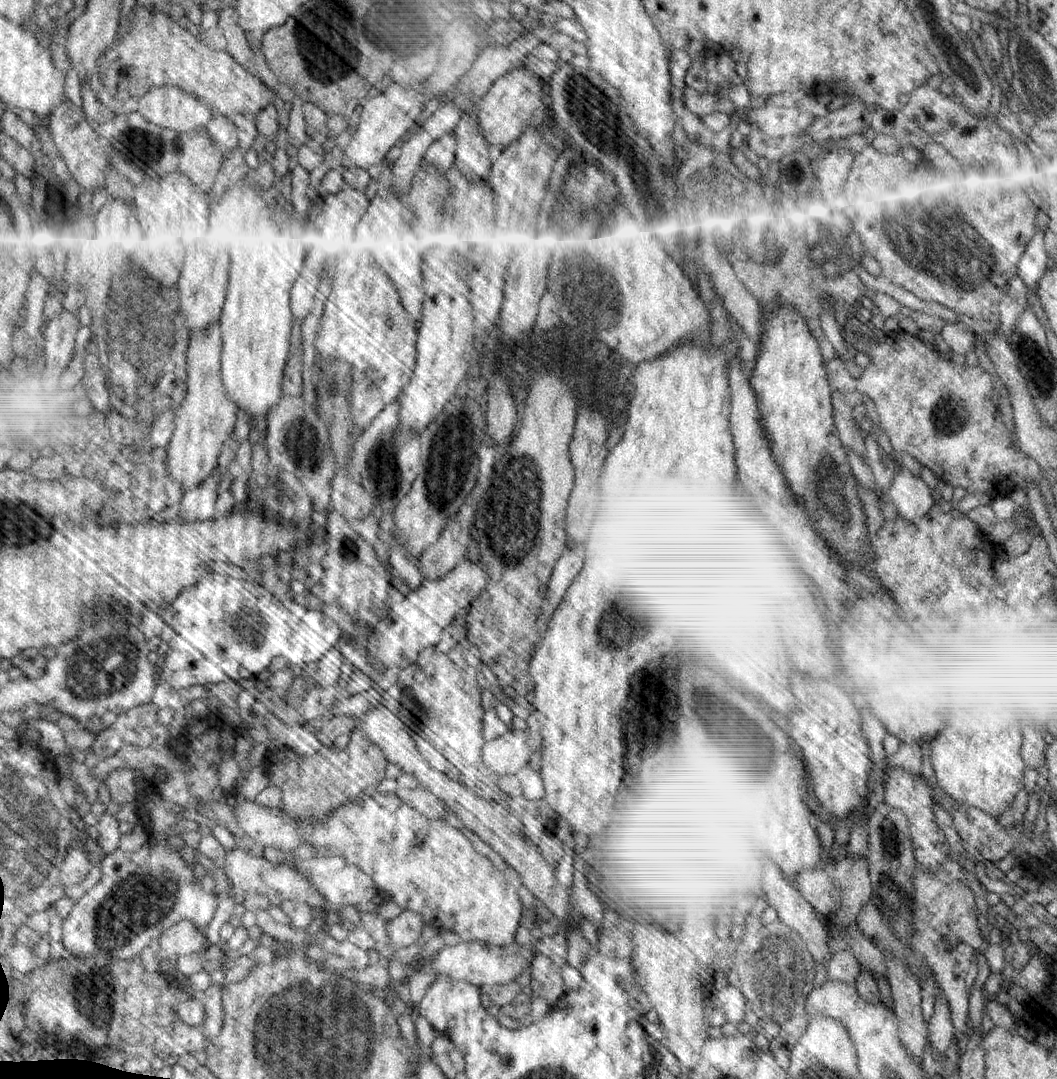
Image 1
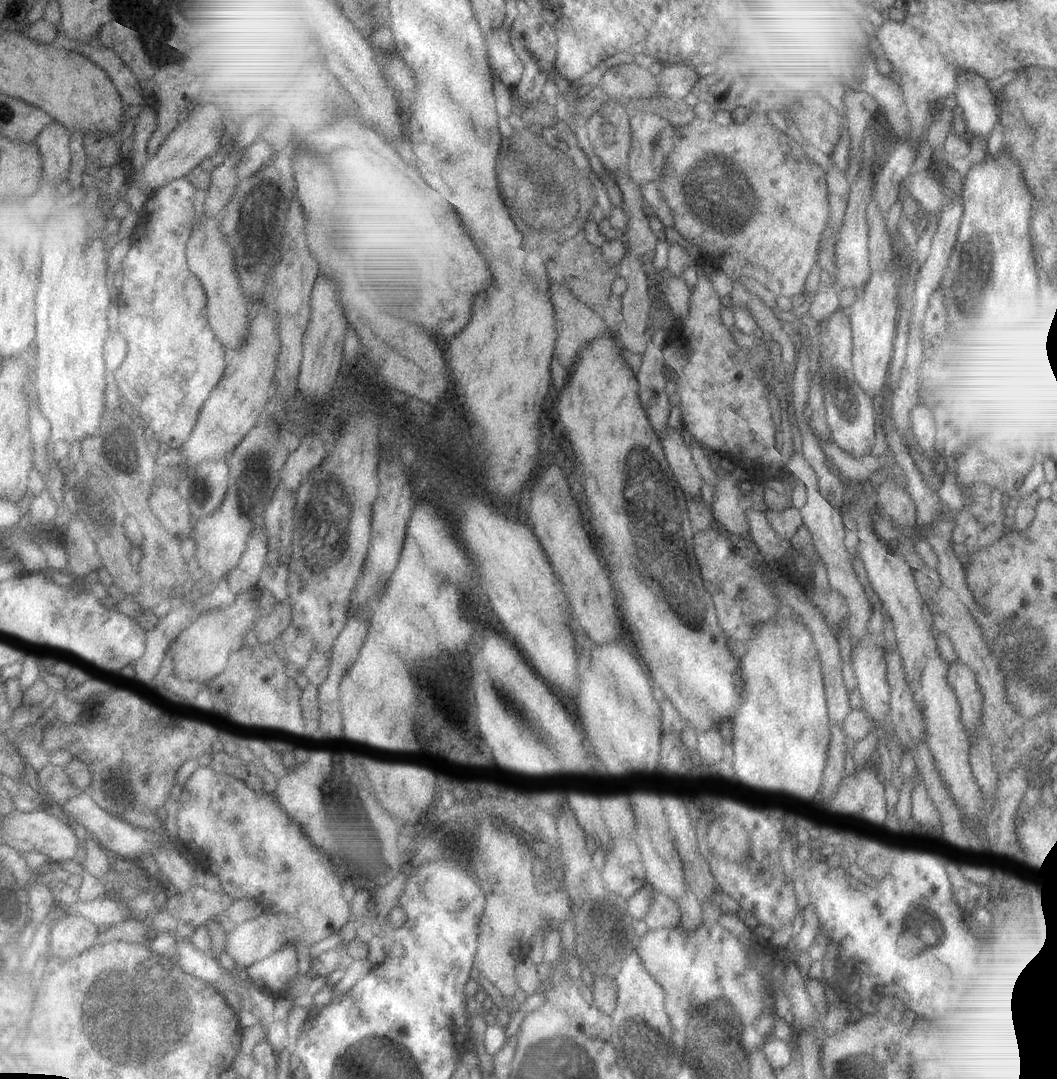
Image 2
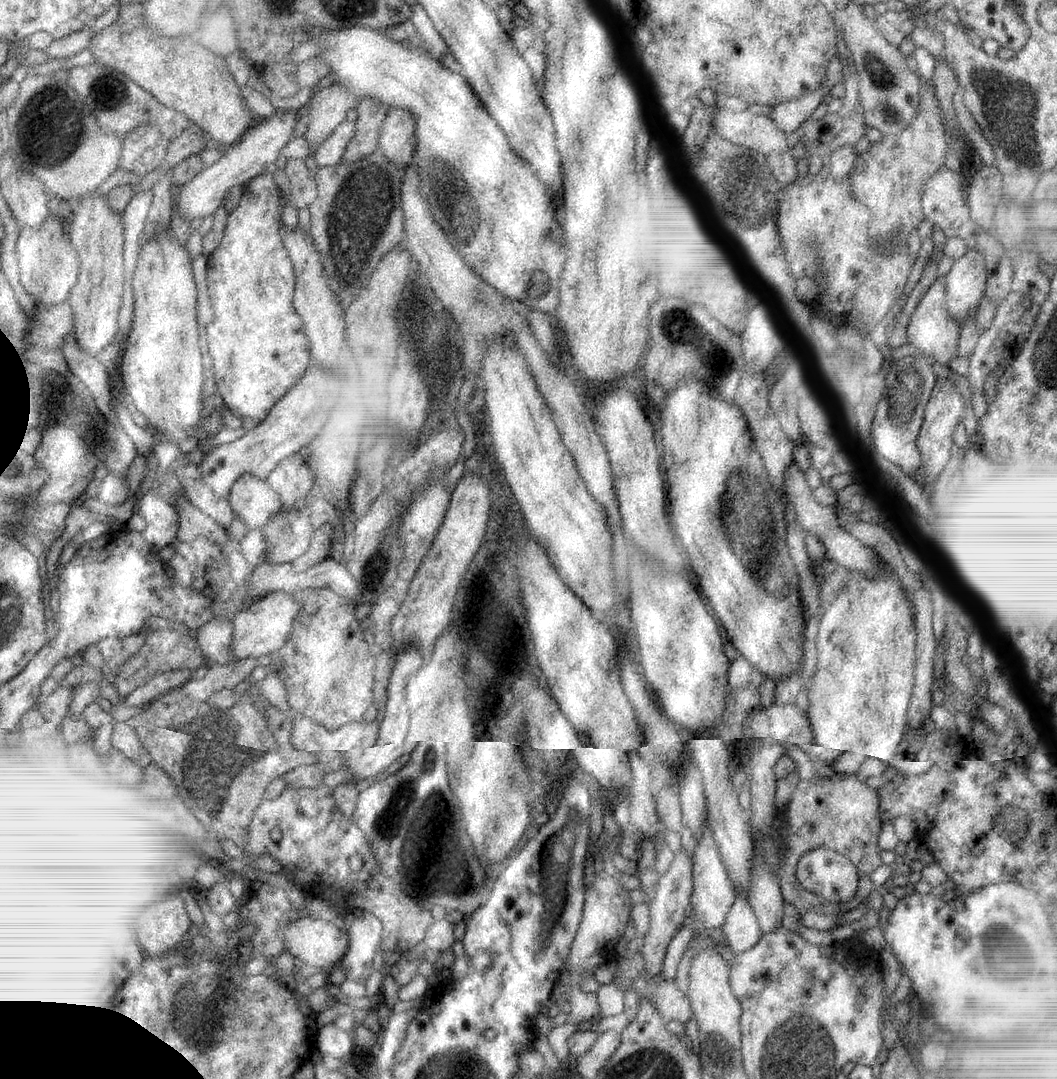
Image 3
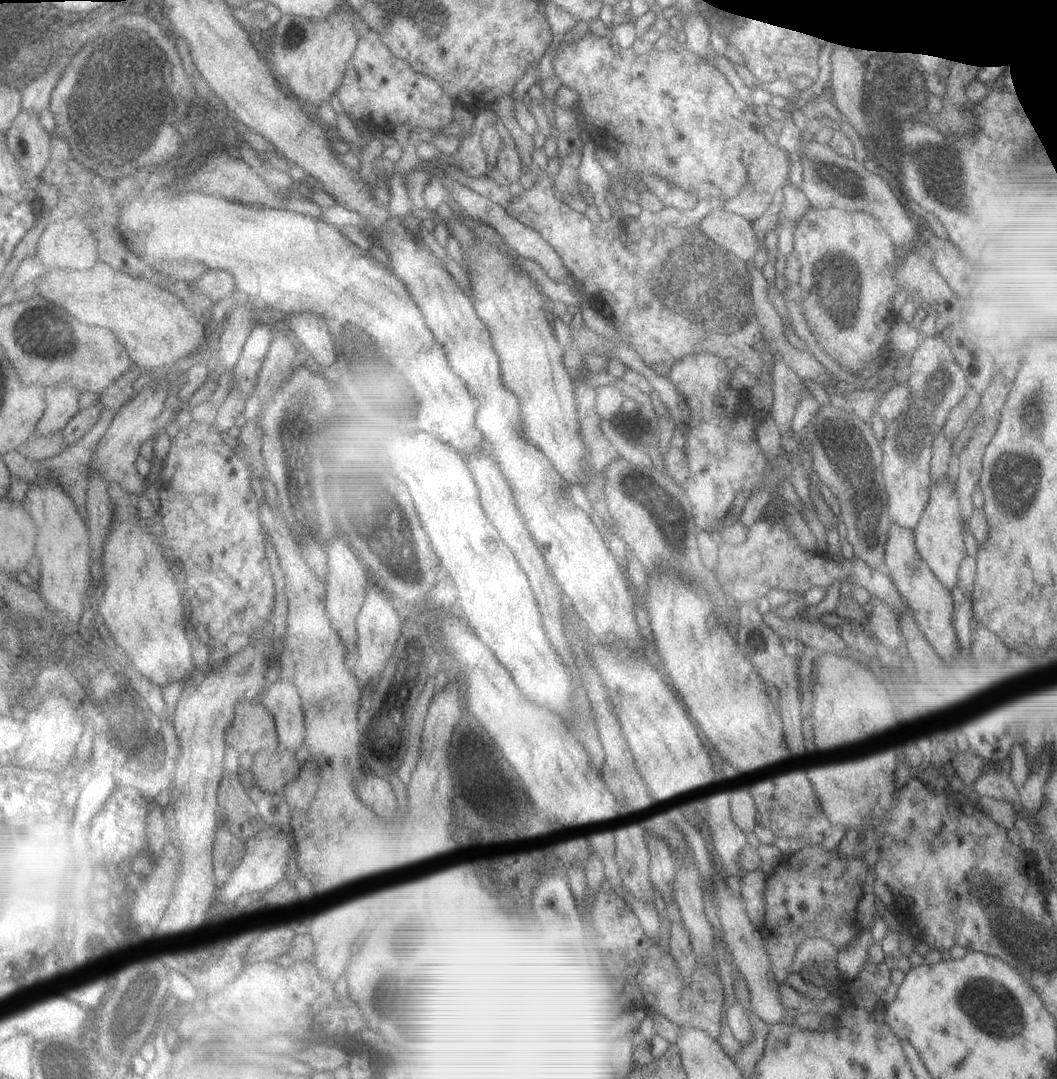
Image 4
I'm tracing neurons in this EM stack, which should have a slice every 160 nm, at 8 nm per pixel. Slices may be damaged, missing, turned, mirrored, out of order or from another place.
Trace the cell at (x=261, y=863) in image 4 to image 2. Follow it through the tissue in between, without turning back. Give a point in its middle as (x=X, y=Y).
(x=201, y=651)

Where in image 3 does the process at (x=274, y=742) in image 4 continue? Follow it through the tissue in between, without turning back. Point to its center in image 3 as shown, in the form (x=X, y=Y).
(x=252, y=499)

